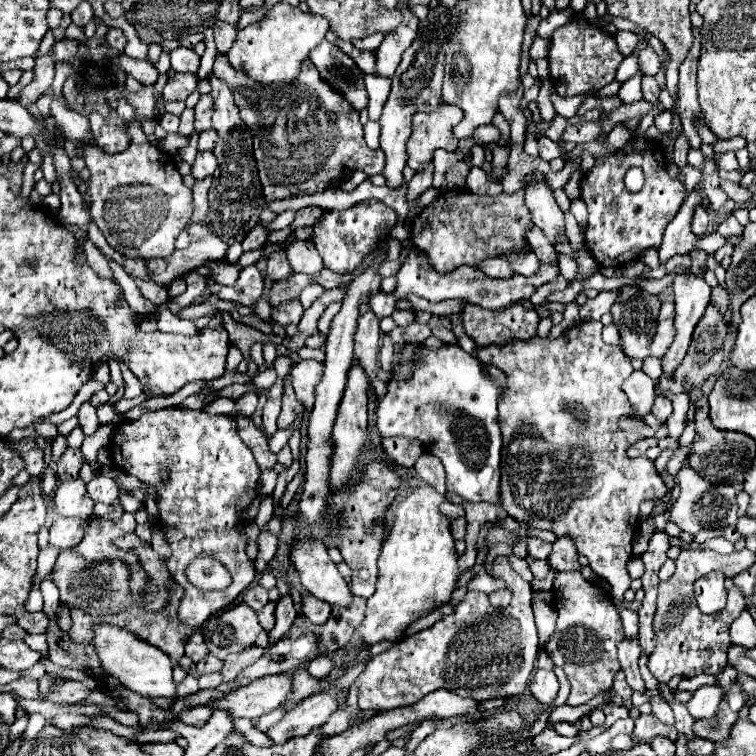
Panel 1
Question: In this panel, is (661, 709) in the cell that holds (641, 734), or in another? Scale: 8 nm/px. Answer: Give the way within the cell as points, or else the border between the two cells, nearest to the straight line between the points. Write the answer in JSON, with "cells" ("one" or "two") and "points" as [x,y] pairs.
{"cells":"two","points":[[652,714],[655,715],[655,717],[657,717],[659,721],[662,721],[663,723],[665,723],[665,725],[669,725],[669,727],[671,727]]}

